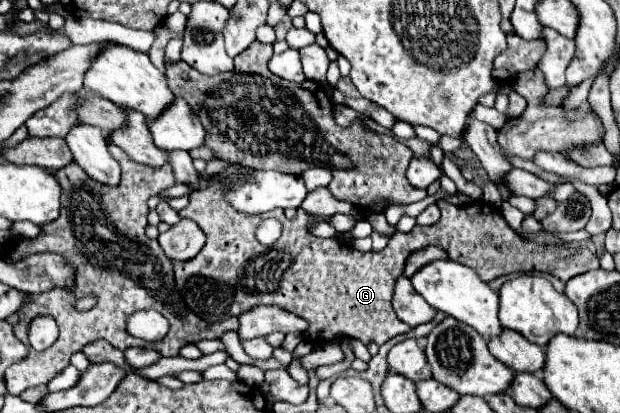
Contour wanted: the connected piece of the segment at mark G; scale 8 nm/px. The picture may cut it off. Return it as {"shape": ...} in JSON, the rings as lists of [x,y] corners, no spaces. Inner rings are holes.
{"shape":[[[230,174],[220,182],[214,182],[206,190],[190,194],[190,204],[180,214],[194,220],[206,234],[206,246],[200,254],[184,264],[174,262],[176,288],[184,296],[192,312],[204,316],[208,322],[220,322],[258,304],[280,306],[304,320],[310,328],[304,332],[306,340],[332,342],[340,336],[356,338],[364,346],[376,342],[382,346],[398,334],[406,334],[410,328],[396,320],[392,310],[392,294],[396,280],[404,274],[406,258],[422,248],[440,246],[448,252],[448,258],[460,262],[478,272],[484,282],[512,274],[512,272],[548,272],[568,282],[570,278],[596,270],[598,258],[588,248],[568,248],[558,244],[534,244],[520,238],[502,214],[484,200],[476,204],[454,206],[440,200],[442,218],[432,226],[414,226],[412,232],[396,232],[388,246],[380,252],[360,252],[340,238],[324,240],[310,234],[312,222],[328,222],[329,217],[310,216],[302,208],[294,220],[288,220],[280,208],[268,214],[244,214],[232,208],[224,198],[224,190],[234,184],[248,182],[242,174]],[[264,218],[278,218],[282,222],[282,236],[274,246],[262,246],[254,230]]]}

